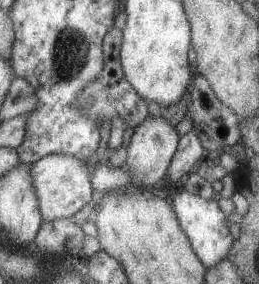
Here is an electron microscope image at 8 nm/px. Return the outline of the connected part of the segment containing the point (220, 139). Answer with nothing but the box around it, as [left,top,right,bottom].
[190,76,241,156]

